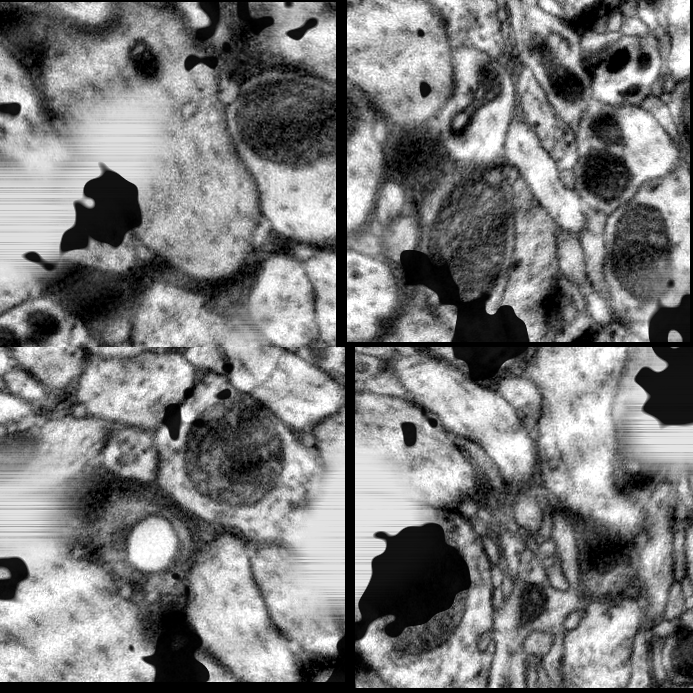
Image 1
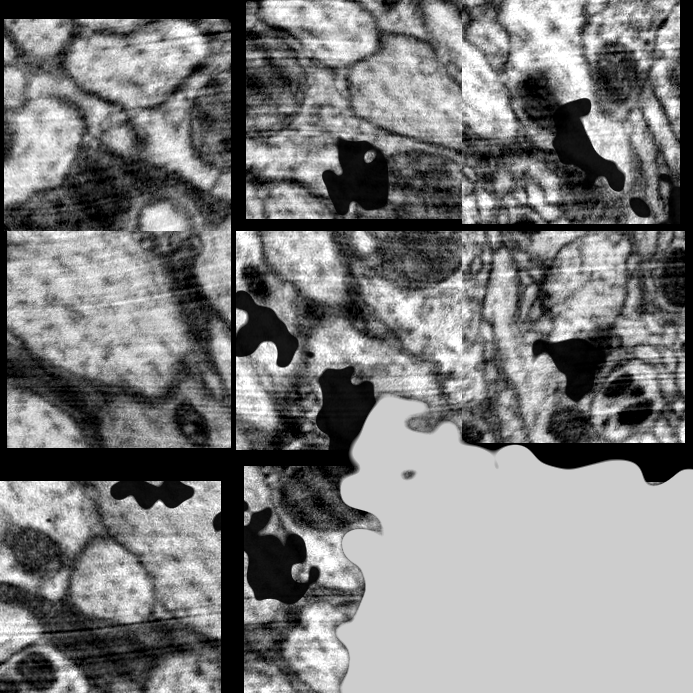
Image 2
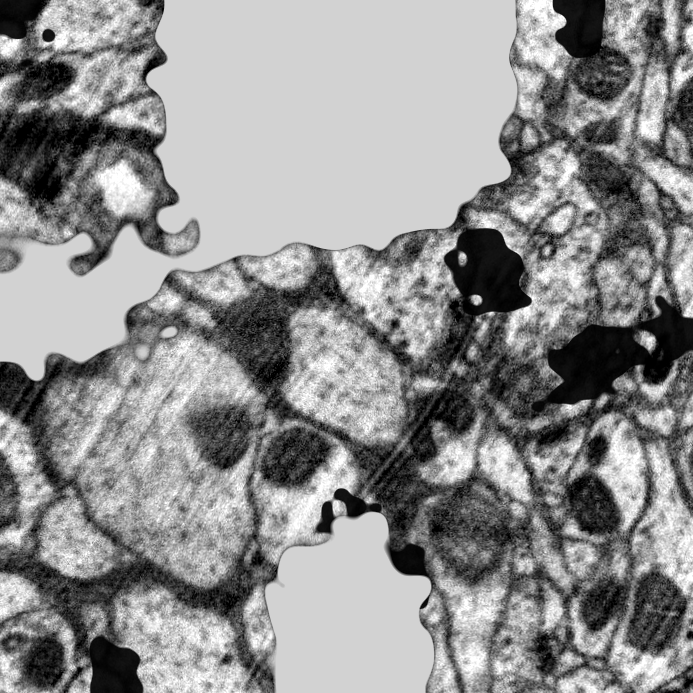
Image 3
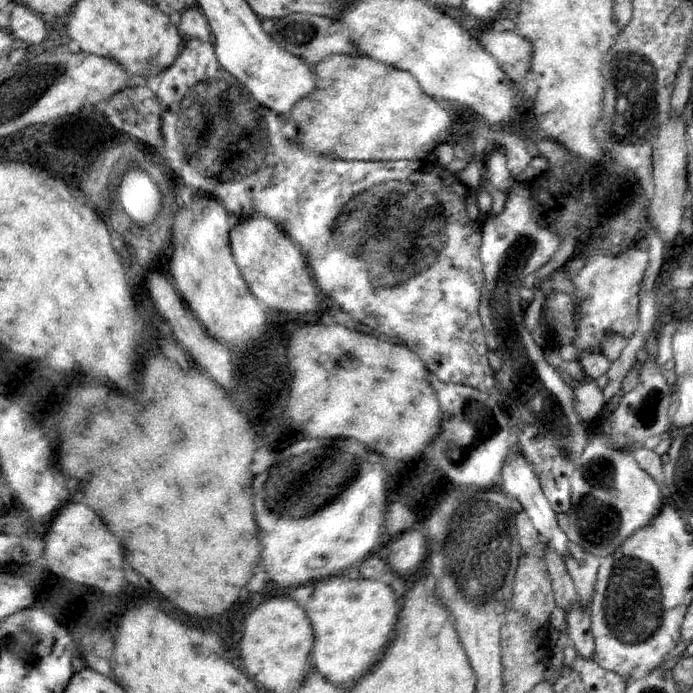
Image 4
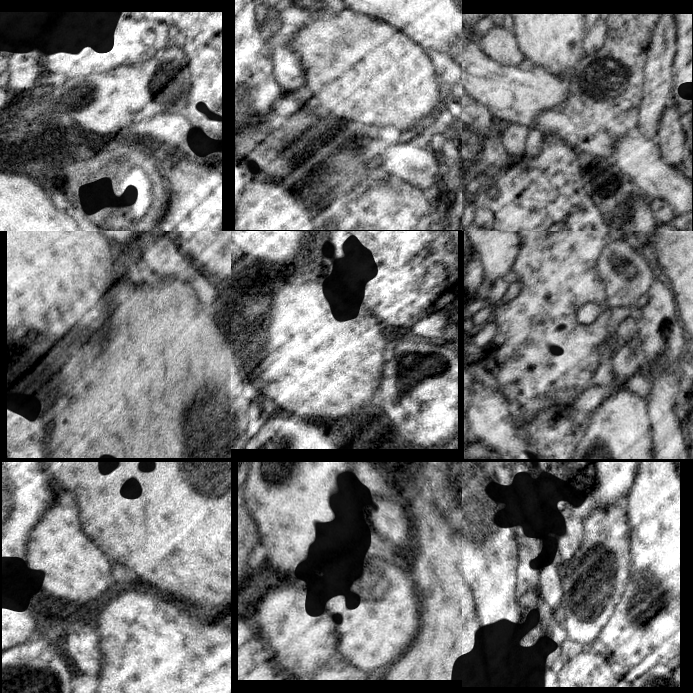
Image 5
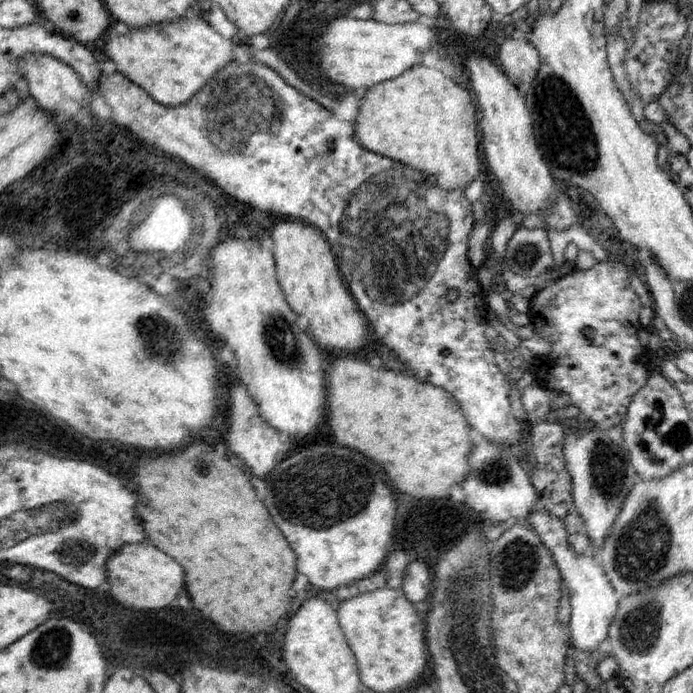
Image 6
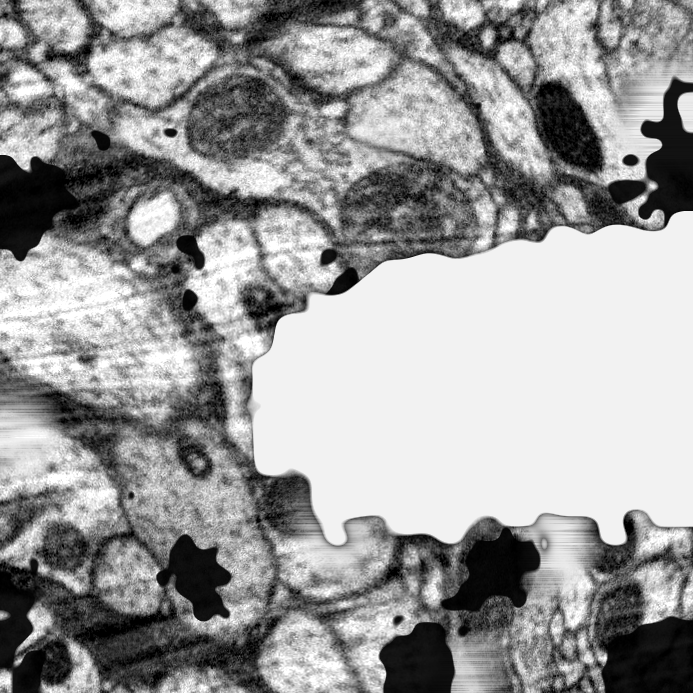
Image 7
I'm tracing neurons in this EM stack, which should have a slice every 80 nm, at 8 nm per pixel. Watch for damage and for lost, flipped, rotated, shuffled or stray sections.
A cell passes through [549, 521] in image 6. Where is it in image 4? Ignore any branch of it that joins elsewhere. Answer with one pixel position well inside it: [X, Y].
[519, 481]

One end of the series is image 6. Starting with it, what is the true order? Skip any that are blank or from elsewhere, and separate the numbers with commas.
6, 7, 2, 1, 4, 3, 5

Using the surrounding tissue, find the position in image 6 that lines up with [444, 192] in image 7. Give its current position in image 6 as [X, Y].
[424, 198]

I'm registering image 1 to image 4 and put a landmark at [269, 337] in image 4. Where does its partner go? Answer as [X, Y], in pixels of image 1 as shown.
[284, 667]

